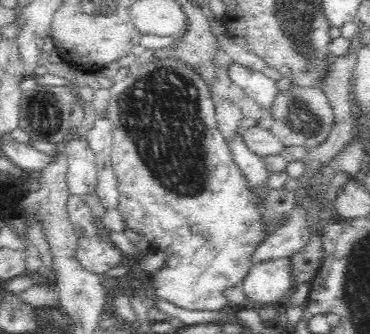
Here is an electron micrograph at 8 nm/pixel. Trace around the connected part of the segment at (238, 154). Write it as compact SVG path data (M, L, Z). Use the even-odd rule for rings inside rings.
M239 125L237 131L227 140L233 160L242 170L246 177L257 185L262 185L268 179L268 172L265 169L264 159L252 153L250 148L246 146L246 138L244 138L245 130Z

